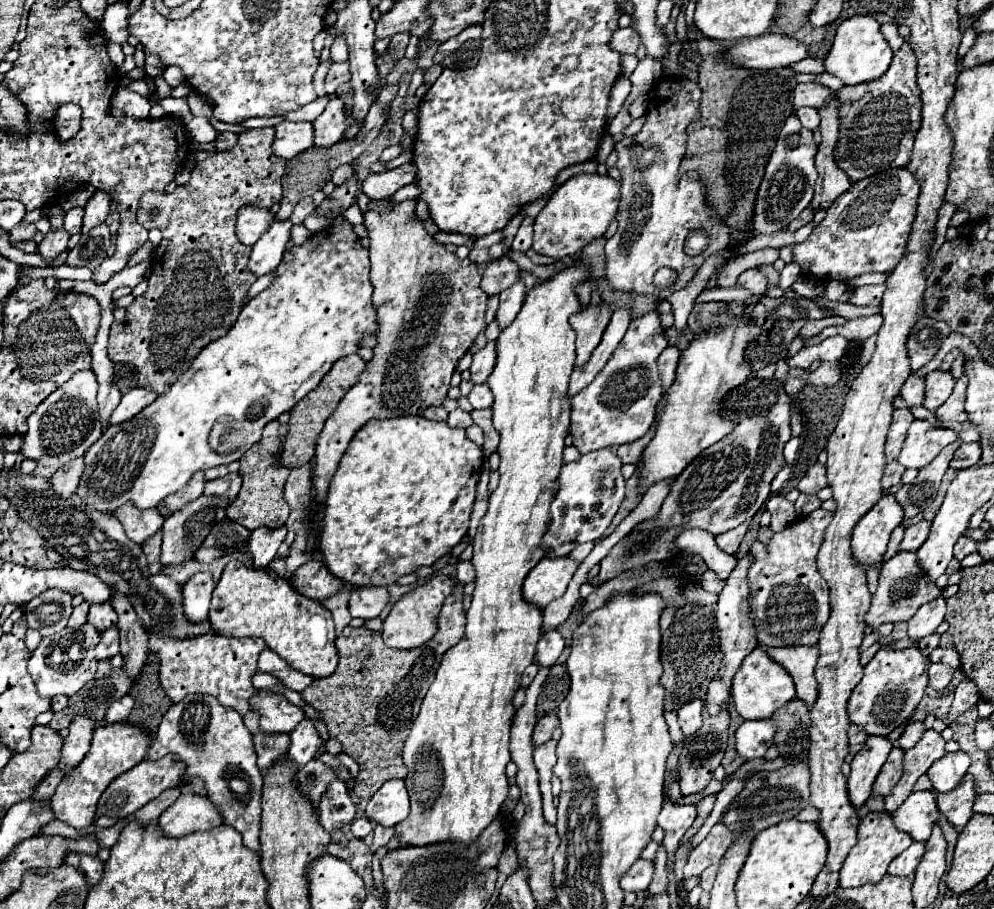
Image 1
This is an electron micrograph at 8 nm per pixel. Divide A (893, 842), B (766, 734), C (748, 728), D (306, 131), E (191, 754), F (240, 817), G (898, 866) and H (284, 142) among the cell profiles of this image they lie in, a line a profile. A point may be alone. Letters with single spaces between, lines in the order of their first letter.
A
B C
D H
E F
G

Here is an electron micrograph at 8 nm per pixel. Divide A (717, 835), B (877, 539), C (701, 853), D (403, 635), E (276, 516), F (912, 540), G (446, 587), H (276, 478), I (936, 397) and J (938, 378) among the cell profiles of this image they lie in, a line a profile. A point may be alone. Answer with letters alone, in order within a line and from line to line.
A C
B
D G
E H
F
I J

